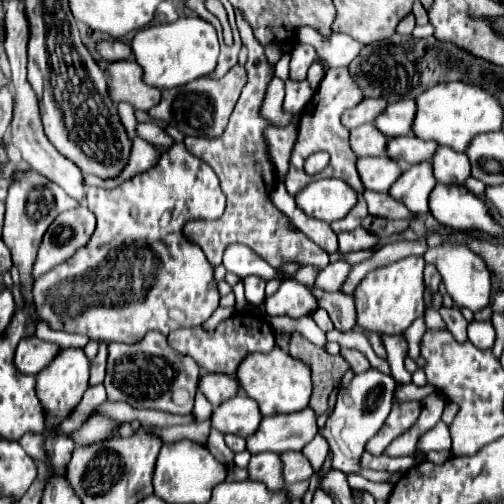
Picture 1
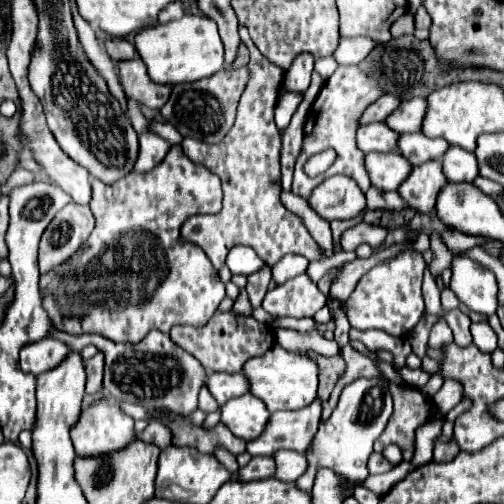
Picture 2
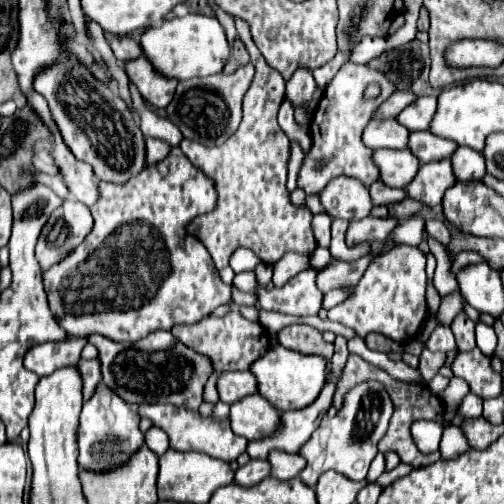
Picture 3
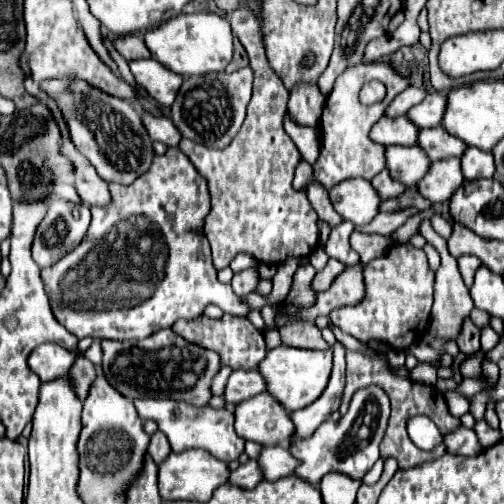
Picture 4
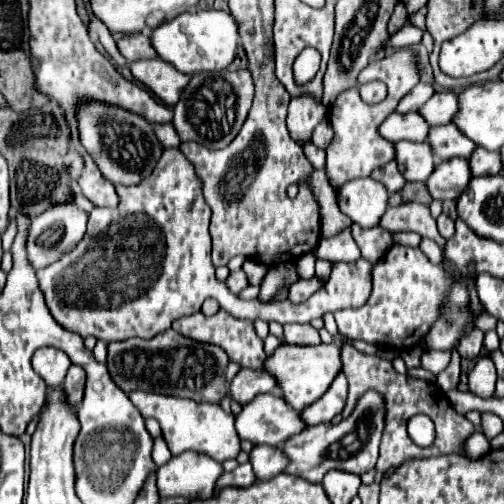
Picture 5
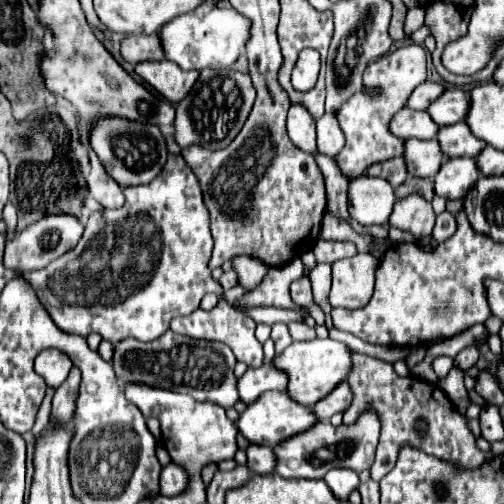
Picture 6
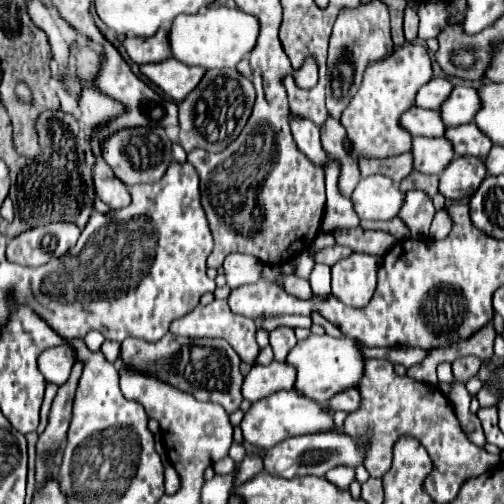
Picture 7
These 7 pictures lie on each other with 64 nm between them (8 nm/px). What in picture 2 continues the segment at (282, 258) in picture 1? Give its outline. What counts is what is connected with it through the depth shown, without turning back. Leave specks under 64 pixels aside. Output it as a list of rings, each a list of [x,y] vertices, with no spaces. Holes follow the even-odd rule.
[[[238,26],[242,42],[250,50],[250,82],[240,98],[238,116],[220,144],[206,144],[194,138],[182,140],[184,154],[212,170],[222,180],[222,210],[218,214],[194,216],[188,218],[182,226],[182,238],[198,244],[206,256],[212,260],[214,268],[220,270],[226,262],[230,248],[244,244],[254,248],[254,252],[268,264],[274,266],[284,254],[300,254],[308,260],[320,260],[320,246],[312,240],[300,216],[292,214],[280,202],[282,192],[282,174],[280,174],[280,148],[282,138],[280,130],[274,124],[274,108],[278,102],[278,92],[284,80],[284,72],[260,54],[248,36],[248,28]]]

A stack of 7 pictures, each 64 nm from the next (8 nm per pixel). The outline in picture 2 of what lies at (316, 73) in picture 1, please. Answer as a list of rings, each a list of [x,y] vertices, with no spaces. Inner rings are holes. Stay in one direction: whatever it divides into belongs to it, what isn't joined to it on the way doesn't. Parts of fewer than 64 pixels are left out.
[[[314,70],[312,72],[312,84],[310,84],[308,92],[304,94],[302,104],[299,105],[298,110],[293,114],[290,128],[282,130],[282,188],[286,192],[292,190],[292,172],[294,172],[296,156],[300,154],[304,124],[307,114],[311,110],[312,102],[318,96],[320,88],[322,88],[322,80],[320,80],[320,75]]]

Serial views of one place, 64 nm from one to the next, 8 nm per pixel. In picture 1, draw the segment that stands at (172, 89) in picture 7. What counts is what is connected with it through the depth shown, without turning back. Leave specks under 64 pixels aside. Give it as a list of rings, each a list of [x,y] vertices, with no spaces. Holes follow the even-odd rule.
[[[118,60],[106,66],[110,76],[110,96],[118,102],[130,102],[136,110],[150,110],[160,102],[160,88],[152,88],[140,80],[140,66],[134,60]]]

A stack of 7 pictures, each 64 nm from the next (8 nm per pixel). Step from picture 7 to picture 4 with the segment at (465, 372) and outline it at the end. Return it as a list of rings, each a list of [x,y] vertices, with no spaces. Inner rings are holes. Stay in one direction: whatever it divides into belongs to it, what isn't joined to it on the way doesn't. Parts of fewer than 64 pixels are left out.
[[[466,320],[464,322],[464,328],[462,328],[462,334],[458,336],[458,346],[460,346],[460,352],[466,354],[466,356],[472,356],[476,352],[480,352],[480,328],[472,324],[472,320]]]

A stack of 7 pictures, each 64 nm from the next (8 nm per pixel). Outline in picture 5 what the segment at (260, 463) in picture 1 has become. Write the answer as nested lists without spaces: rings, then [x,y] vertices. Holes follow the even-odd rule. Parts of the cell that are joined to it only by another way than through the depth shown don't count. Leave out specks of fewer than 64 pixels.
[[[242,464],[232,472],[224,472],[220,476],[220,480],[216,480],[214,494],[220,492],[220,488],[224,488],[224,486],[242,486],[242,488],[250,486],[250,484],[254,484],[254,480],[256,480],[256,476],[252,472],[252,466],[250,464]]]

